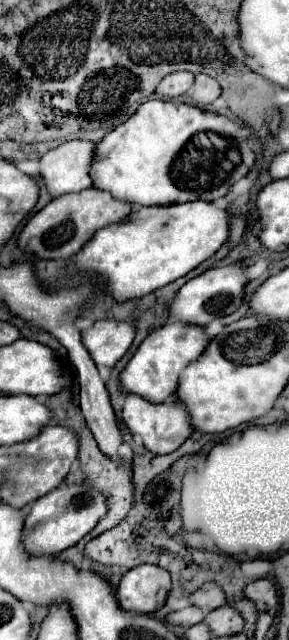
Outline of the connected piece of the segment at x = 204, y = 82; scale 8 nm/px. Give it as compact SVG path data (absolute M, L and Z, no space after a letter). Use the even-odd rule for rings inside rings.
M198 74L198 76L196 76L196 84L194 84L194 94L192 94L192 98L194 98L200 106L212 104L212 102L220 96L220 92L222 92L222 88L220 88L220 84L218 84L212 76L208 76L208 74Z

